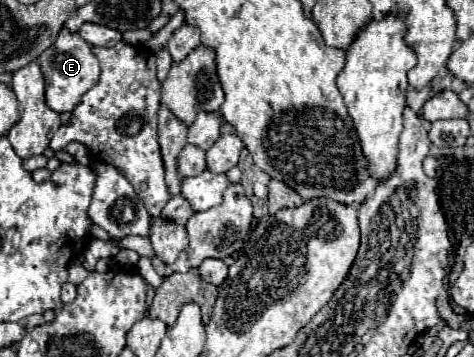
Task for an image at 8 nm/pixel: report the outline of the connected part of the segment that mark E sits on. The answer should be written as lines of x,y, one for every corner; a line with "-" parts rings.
63,28
55,40
55,44
51,48
47,48
41,56
41,70
45,76
45,98
47,98
47,106
55,112
71,112
75,108
75,104
79,102
79,98
97,84
99,80
99,60
93,54
91,44
87,44
77,32
71,32
67,28

